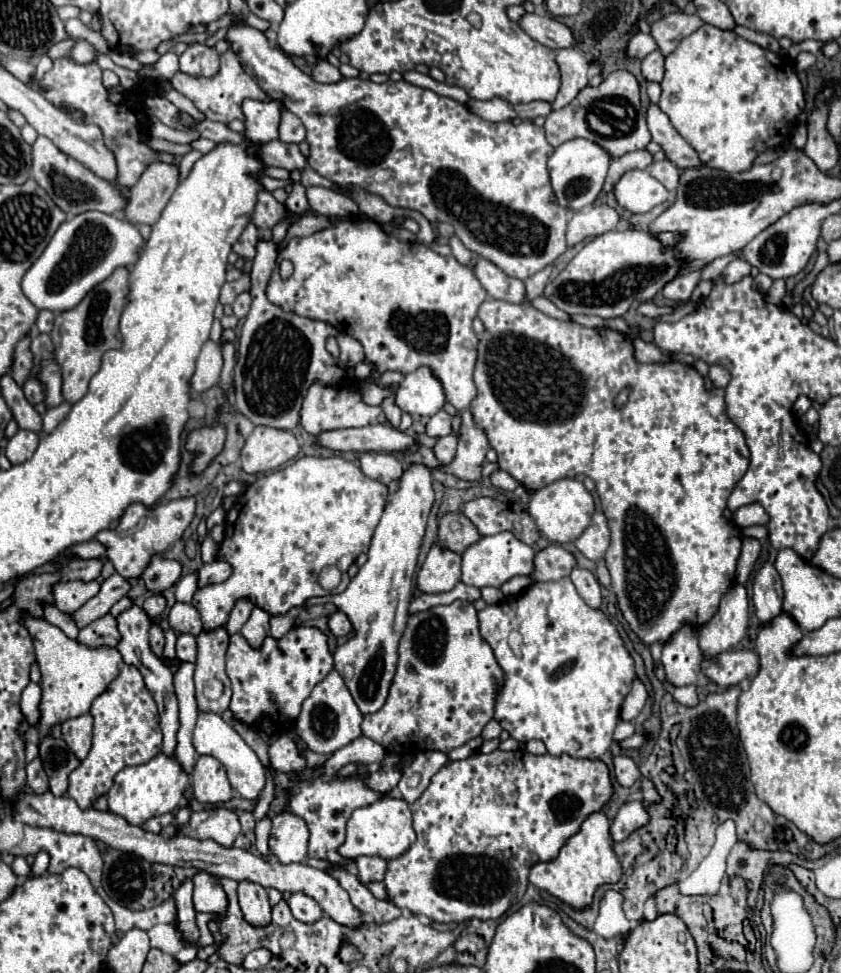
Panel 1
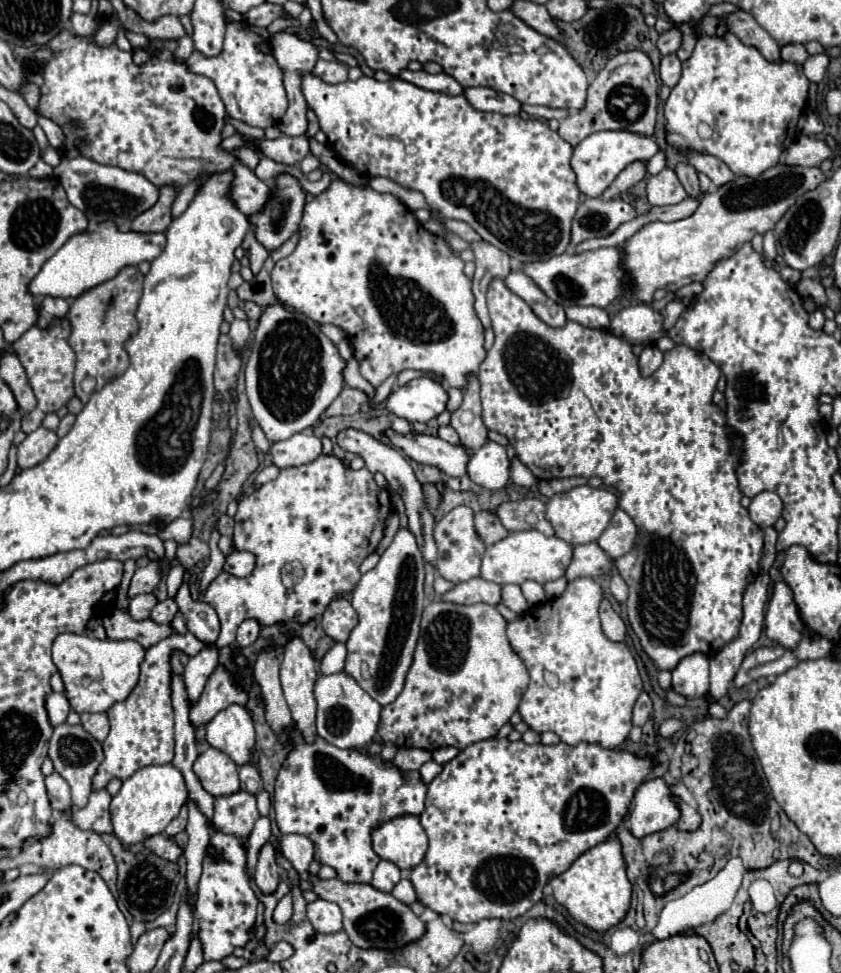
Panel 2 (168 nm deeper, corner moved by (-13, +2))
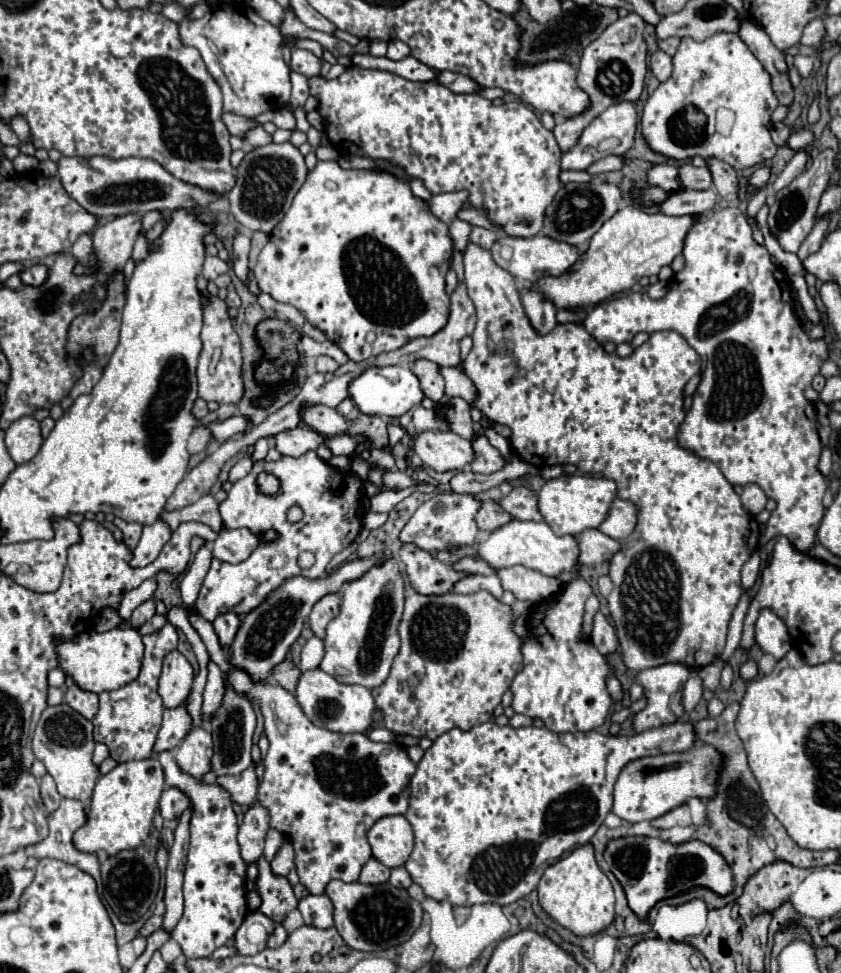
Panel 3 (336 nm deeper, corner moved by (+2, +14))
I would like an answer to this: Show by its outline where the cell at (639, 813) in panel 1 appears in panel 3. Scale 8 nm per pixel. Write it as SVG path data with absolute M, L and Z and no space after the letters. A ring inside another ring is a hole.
M695 744L687 752L673 752L661 756L647 756L629 762L615 782L613 814L621 820L635 824L641 820L655 820L665 812L685 804L687 798L709 798L713 796L713 784L717 784L717 770L721 756L709 744Z

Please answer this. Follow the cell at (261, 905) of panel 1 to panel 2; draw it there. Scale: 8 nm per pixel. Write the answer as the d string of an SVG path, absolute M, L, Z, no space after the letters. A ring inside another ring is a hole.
M266 842L258 854L258 864L254 872L254 882L264 894L270 894L278 888L280 882L280 866L276 862L276 848Z

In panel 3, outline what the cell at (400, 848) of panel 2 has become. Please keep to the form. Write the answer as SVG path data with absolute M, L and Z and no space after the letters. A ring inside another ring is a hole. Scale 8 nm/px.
M401 814L379 818L367 832L367 840L373 850L373 858L387 868L403 866L413 850L411 824Z

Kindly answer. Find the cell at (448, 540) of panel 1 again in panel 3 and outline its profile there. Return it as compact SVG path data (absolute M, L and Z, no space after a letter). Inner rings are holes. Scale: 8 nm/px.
M483 502L479 512L475 514L475 522L477 522L479 530L487 530L487 532L507 524L509 520L511 520L511 516L497 502Z

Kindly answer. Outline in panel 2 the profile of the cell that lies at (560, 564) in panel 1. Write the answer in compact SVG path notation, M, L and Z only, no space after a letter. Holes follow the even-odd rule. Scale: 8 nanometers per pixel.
M596 542L582 544L574 548L574 558L566 570L568 580L576 580L582 576L600 578L614 568L614 558L610 558Z

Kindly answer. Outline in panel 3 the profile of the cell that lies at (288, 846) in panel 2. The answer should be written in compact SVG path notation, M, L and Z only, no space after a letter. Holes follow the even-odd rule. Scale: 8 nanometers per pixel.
M285 838L281 850L277 852L275 860L271 862L273 872L279 874L279 876L287 876L287 872L293 868L293 858L295 858L295 856L293 856L293 846L291 846L291 842Z

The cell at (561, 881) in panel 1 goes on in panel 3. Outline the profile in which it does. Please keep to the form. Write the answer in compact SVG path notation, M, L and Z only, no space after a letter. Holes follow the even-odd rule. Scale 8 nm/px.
M591 844L575 848L569 856L551 864L539 886L539 904L543 910L557 920L563 928L571 930L577 936L589 936L605 930L615 920L615 894L609 878L597 866L595 852Z

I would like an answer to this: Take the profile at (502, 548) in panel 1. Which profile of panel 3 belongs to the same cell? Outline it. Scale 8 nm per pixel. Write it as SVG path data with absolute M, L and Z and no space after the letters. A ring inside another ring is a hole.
M511 520L505 526L493 530L487 540L477 544L477 558L487 562L491 568L501 570L509 566L525 566L537 570L545 576L557 576L563 570L579 570L577 564L577 538L575 536L555 536L553 530L545 522L521 522Z

